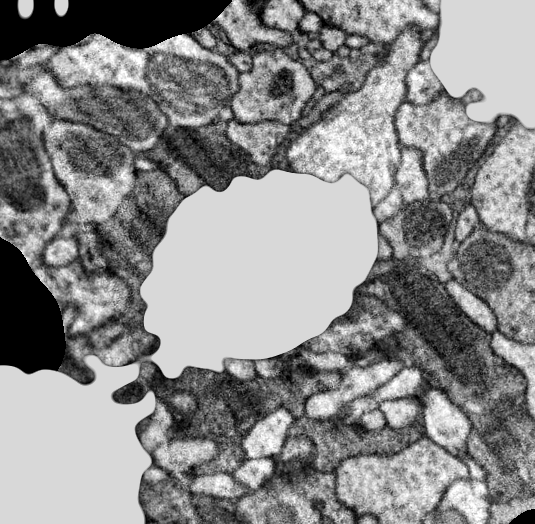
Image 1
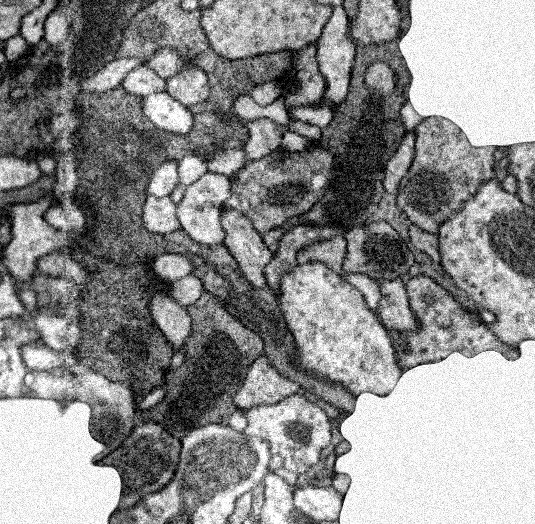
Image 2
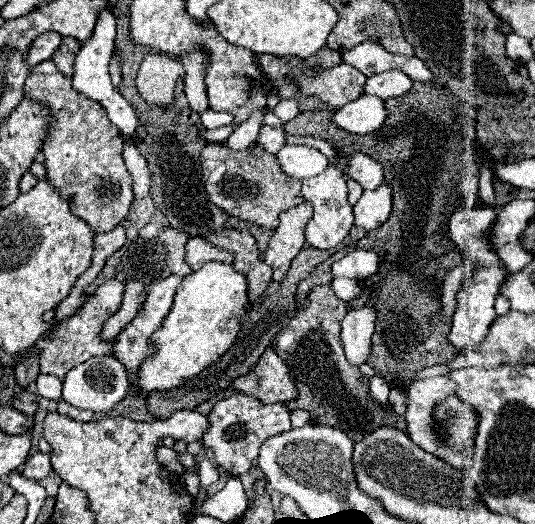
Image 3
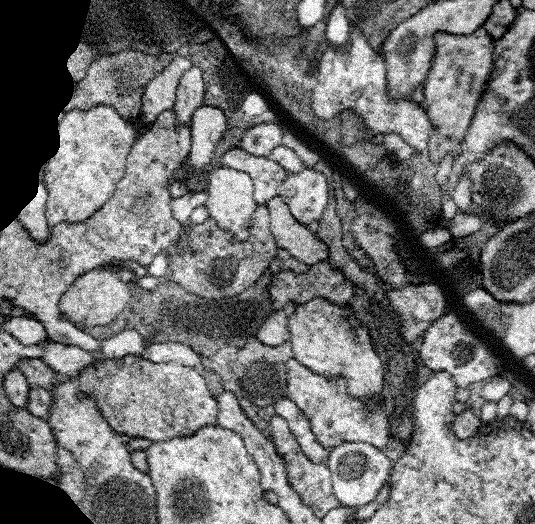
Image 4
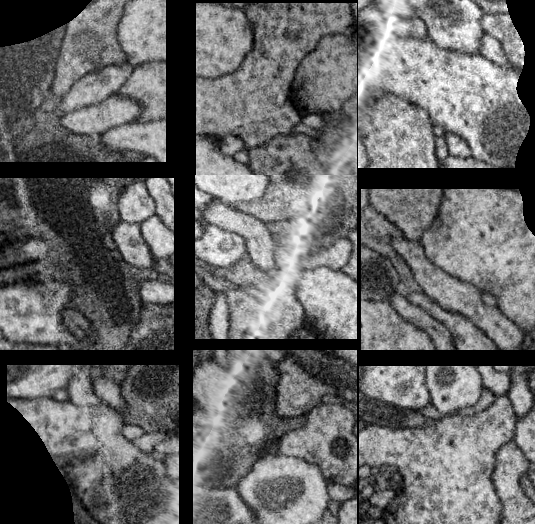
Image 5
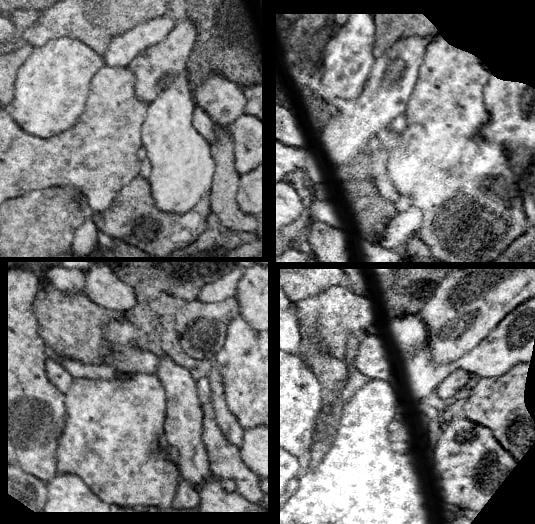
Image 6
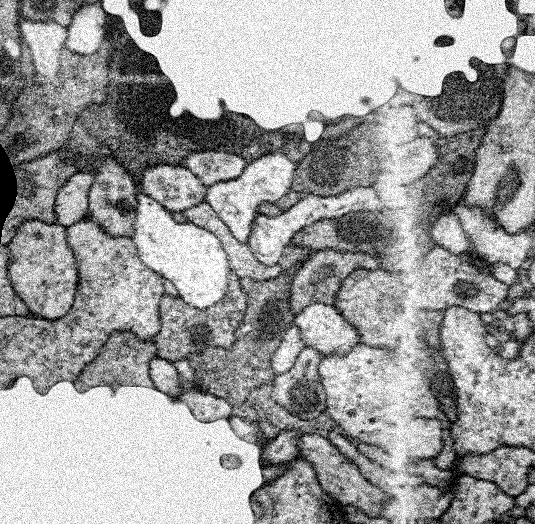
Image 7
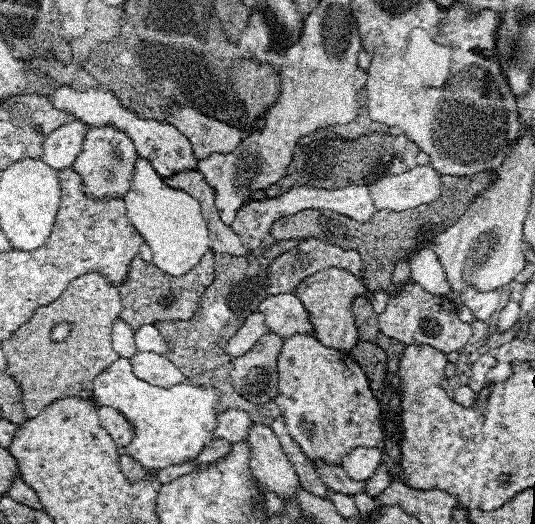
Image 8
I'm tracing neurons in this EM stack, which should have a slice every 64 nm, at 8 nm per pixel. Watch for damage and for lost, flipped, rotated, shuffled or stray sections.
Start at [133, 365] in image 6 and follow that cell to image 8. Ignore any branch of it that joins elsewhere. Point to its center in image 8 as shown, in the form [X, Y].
[233, 424]

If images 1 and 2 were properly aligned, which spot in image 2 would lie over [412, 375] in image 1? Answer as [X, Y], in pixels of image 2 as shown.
[320, 115]

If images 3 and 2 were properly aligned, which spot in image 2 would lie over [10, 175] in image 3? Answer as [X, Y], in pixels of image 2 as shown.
[524, 175]

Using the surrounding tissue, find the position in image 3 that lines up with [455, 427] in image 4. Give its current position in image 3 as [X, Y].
[168, 454]

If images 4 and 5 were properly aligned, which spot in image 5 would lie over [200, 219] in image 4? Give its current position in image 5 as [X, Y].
[244, 159]

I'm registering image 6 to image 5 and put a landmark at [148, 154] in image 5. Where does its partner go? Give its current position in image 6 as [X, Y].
[188, 110]

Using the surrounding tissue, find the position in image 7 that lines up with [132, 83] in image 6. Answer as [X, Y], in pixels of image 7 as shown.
[102, 223]

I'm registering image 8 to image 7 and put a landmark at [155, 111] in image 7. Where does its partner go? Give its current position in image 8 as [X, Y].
[168, 72]

